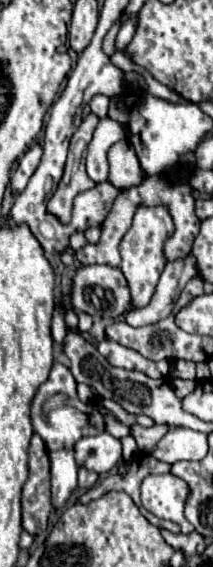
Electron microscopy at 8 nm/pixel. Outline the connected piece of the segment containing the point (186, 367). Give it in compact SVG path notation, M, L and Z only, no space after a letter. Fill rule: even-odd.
M174 360L170 368L170 378L184 378L184 380L196 380L196 366L188 360Z

